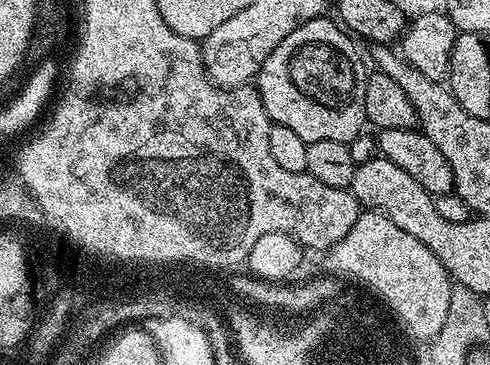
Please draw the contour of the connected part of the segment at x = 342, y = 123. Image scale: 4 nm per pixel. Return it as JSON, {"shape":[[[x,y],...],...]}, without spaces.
{"shape":[[[330,18],[309,20],[292,30],[292,34],[268,54],[256,77],[258,93],[271,121],[288,126],[288,130],[300,134],[307,144],[349,144],[355,140],[366,124],[364,86],[368,75],[367,69],[362,69],[358,61],[357,46]]]}

